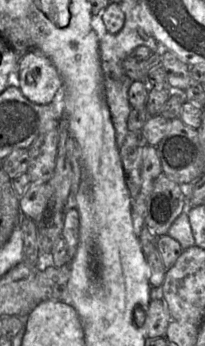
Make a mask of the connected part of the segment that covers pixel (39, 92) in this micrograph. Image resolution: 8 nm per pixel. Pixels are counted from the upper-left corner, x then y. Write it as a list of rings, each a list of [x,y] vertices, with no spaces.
[[[37,49],[27,52],[18,63],[19,88],[36,104],[50,103],[61,86],[61,78],[50,59]]]

